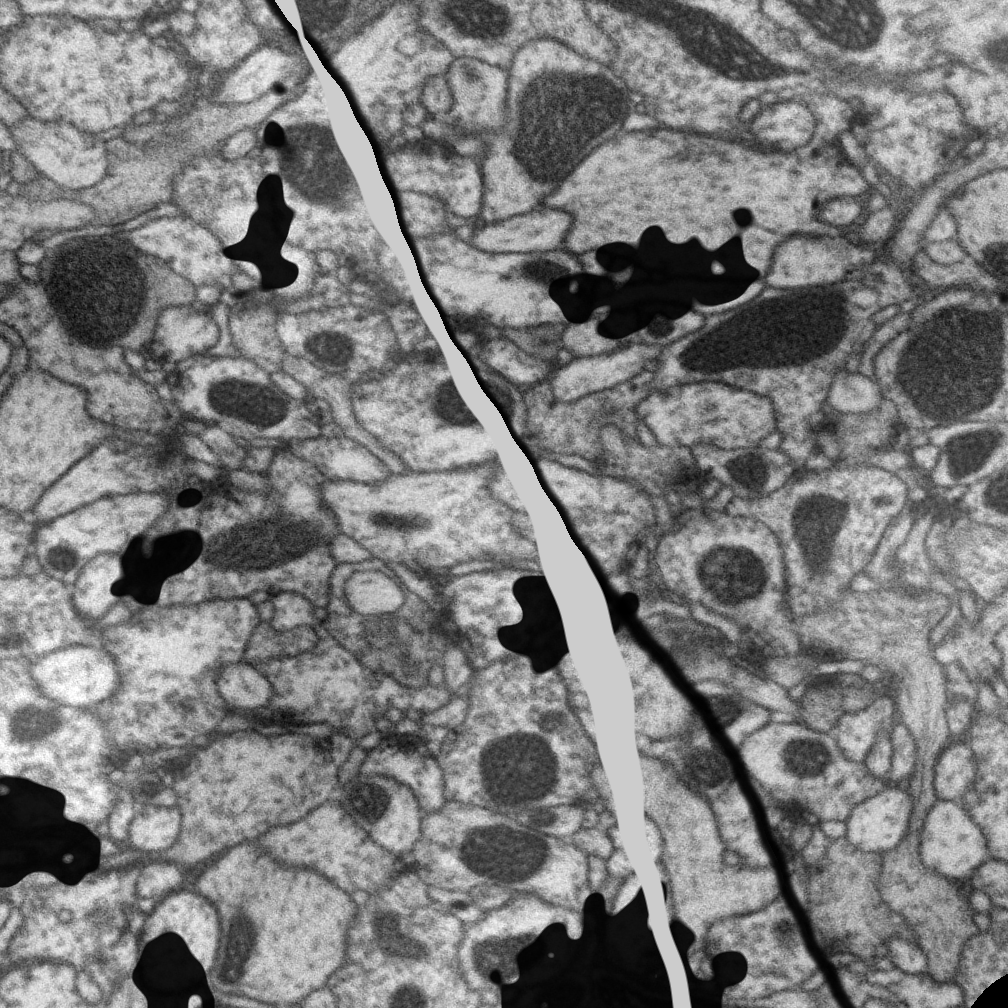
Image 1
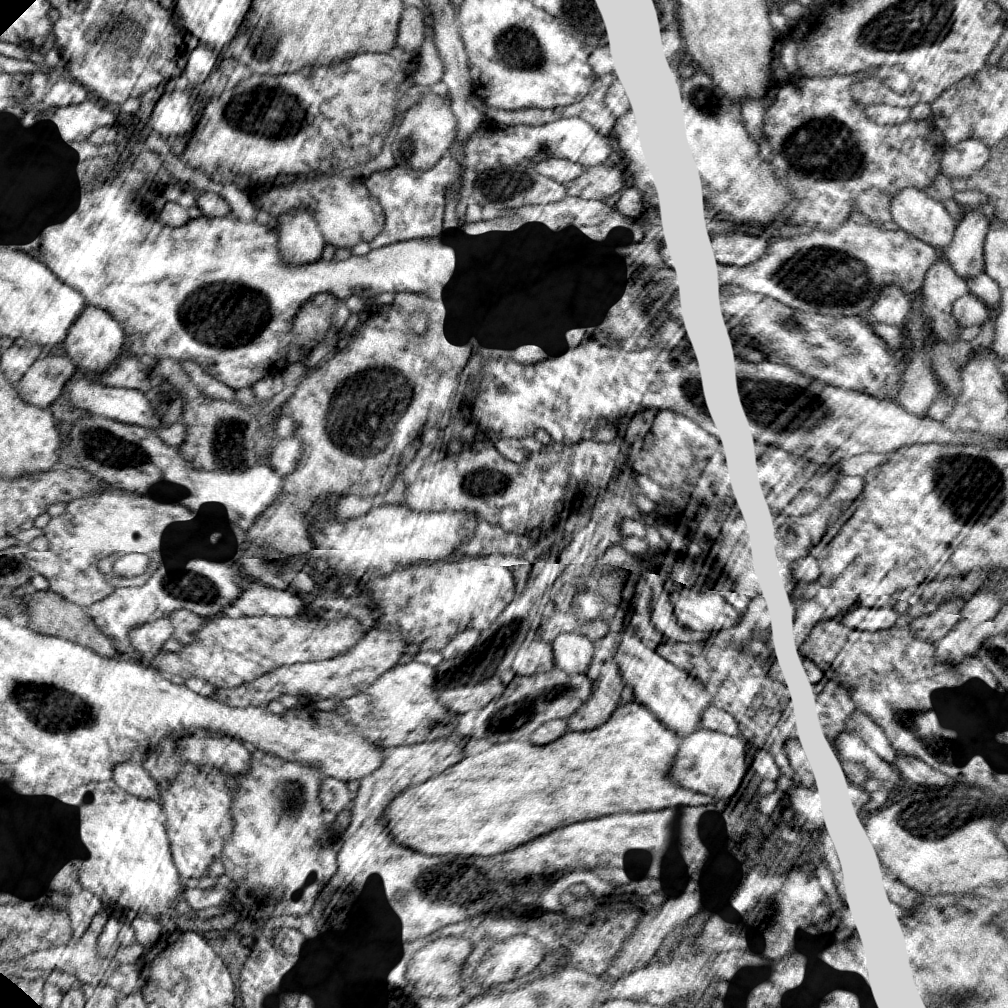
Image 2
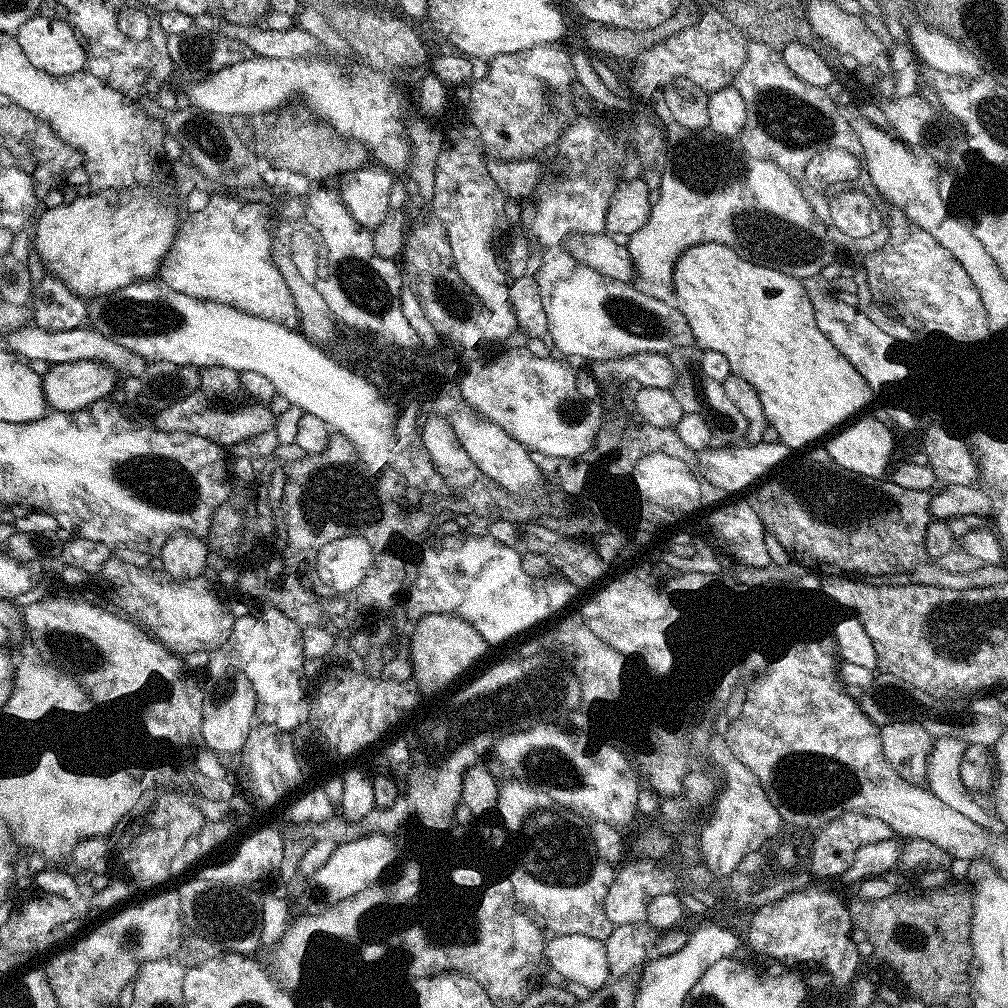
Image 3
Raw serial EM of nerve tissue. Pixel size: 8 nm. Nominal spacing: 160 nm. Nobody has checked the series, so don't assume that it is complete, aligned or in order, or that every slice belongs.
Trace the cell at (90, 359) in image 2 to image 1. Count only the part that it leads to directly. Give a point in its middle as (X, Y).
(100, 585)

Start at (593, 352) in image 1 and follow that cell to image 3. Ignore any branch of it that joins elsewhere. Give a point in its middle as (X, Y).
(656, 406)

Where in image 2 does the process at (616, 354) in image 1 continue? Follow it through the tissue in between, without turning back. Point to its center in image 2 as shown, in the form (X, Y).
(668, 691)

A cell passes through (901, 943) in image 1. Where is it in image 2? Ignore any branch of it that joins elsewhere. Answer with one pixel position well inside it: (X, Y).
(961, 162)

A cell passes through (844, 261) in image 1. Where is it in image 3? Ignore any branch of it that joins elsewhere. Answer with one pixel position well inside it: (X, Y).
(853, 437)

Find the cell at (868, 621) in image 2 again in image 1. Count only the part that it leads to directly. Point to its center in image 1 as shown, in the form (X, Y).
(857, 394)

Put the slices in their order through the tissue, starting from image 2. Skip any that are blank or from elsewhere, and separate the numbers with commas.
2, 3, 1

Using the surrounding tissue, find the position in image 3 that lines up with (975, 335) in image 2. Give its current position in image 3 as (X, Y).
(680, 894)

